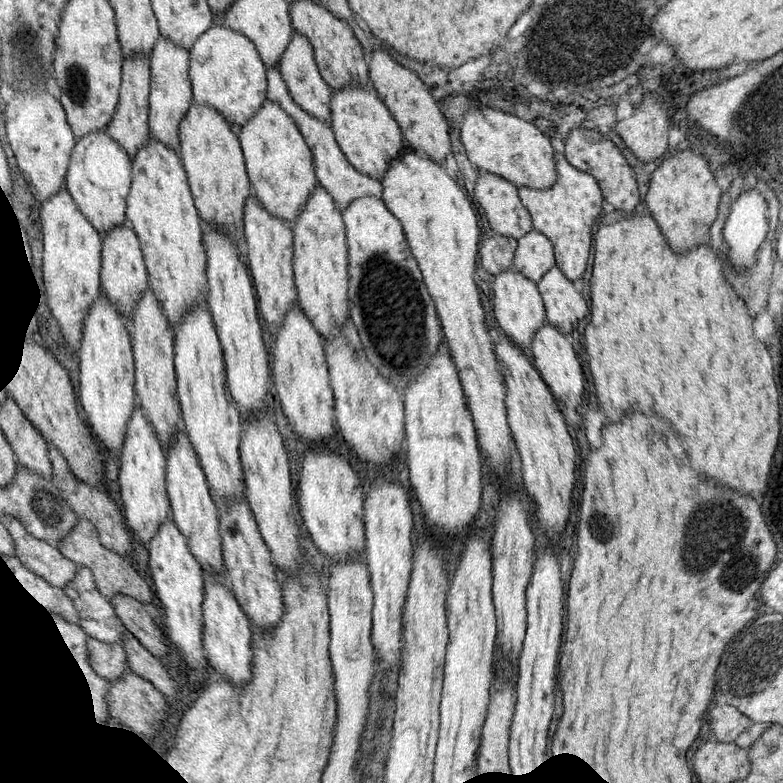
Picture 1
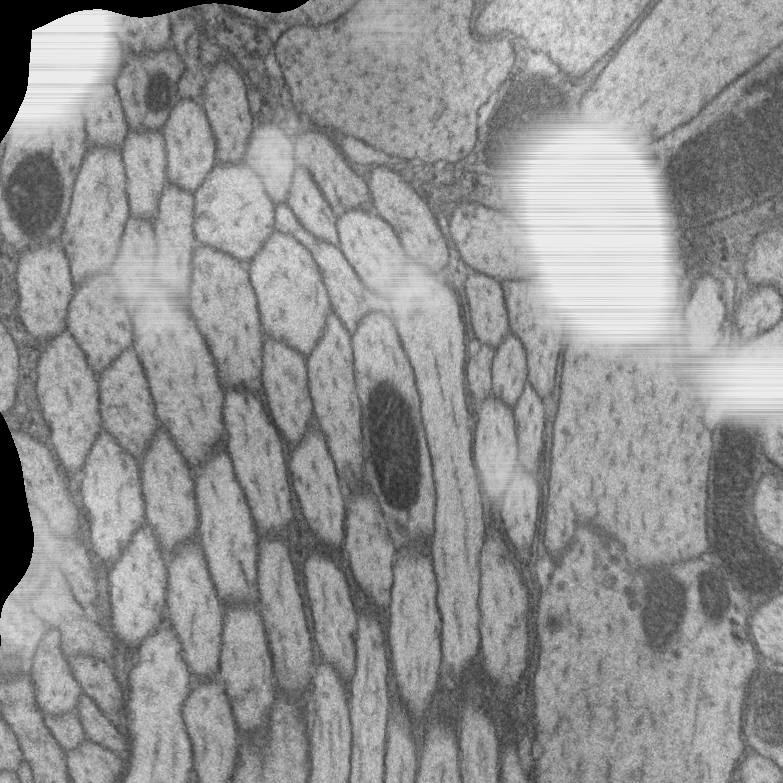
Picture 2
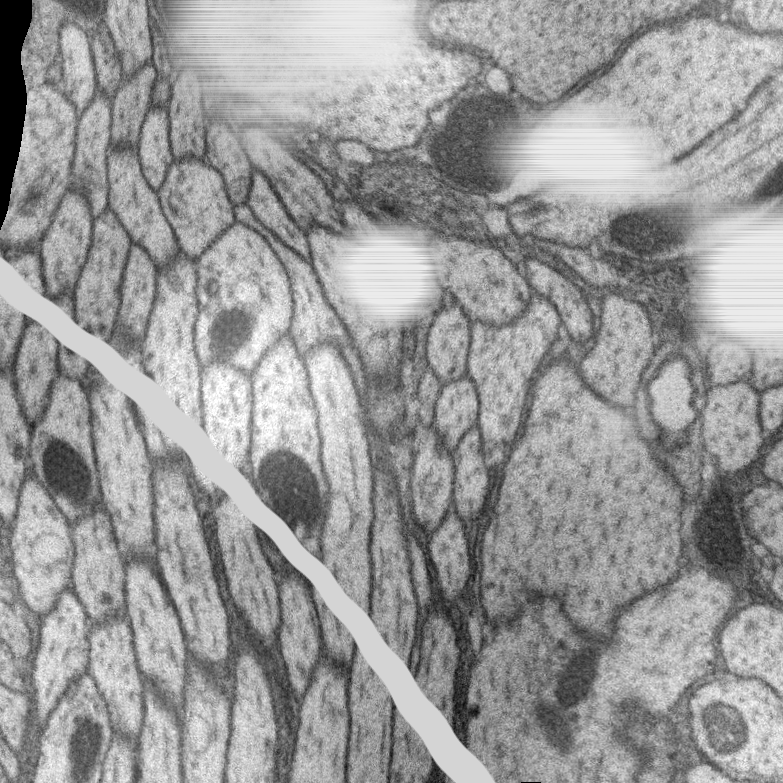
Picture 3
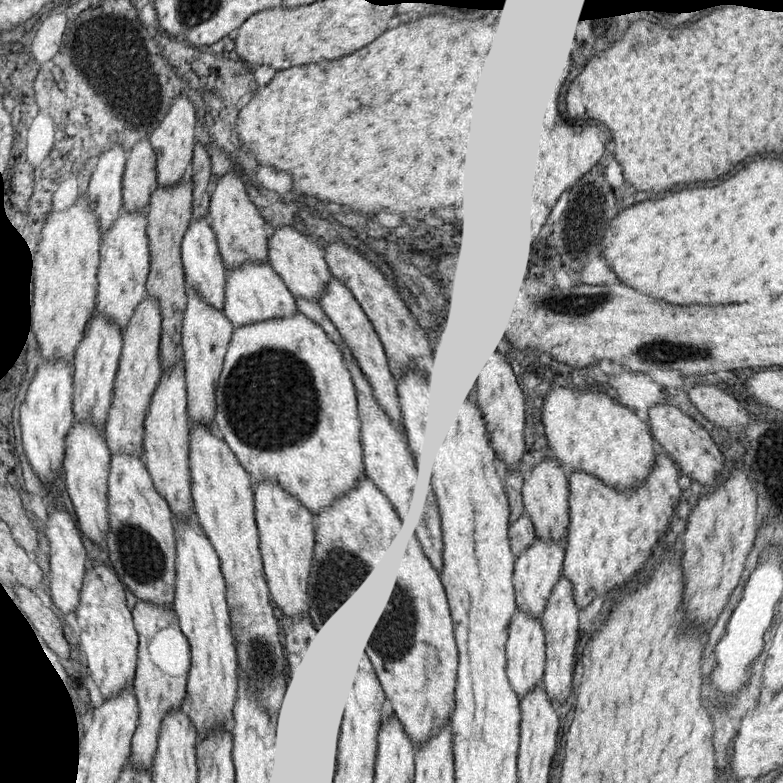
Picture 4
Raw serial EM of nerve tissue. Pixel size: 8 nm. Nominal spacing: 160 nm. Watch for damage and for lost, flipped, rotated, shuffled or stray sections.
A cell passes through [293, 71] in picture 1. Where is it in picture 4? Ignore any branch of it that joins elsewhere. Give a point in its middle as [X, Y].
[342, 309]

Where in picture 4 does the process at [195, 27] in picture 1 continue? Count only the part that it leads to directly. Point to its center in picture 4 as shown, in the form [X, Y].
[201, 261]

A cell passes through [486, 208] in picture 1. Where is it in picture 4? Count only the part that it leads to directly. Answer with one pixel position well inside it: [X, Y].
[544, 491]

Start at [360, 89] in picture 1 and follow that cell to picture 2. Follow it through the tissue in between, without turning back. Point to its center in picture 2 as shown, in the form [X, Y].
[370, 245]

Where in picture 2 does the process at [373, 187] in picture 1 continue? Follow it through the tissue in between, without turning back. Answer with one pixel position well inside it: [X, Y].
[351, 302]

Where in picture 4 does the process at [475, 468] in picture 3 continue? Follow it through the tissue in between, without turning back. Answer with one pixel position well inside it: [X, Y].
[559, 622]

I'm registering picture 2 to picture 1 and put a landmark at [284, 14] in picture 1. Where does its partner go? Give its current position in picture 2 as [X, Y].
[285, 129]

